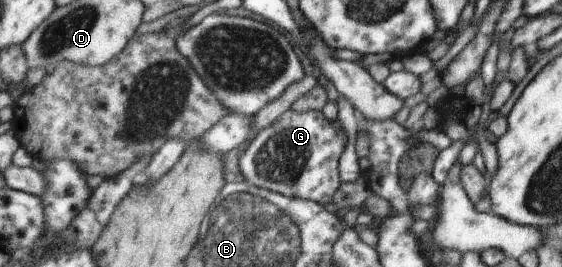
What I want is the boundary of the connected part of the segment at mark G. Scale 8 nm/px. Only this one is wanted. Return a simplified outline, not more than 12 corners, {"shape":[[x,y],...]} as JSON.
{"shape":[[288,110],[250,141],[252,185],[326,205],[347,143],[322,110]]}

